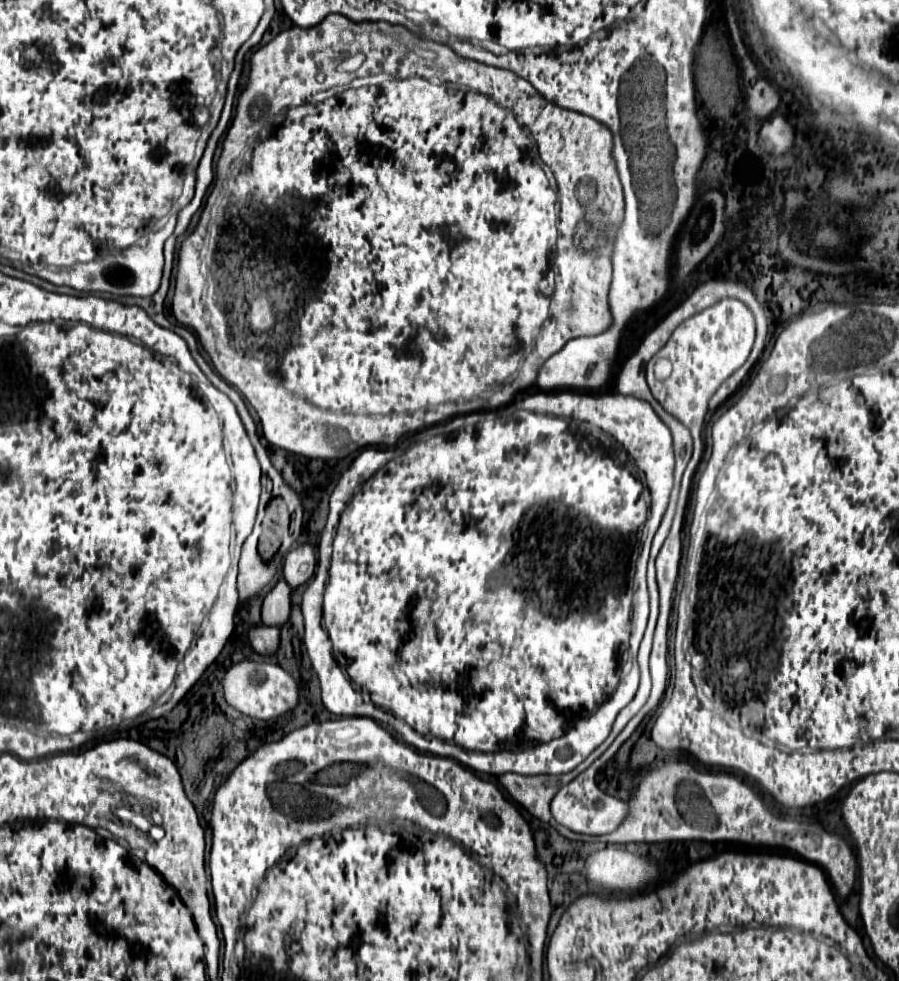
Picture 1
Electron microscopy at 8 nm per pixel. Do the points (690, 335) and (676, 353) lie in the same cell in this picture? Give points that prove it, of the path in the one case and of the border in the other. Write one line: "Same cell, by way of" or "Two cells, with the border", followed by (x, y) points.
Same cell, by way of (685, 345)

